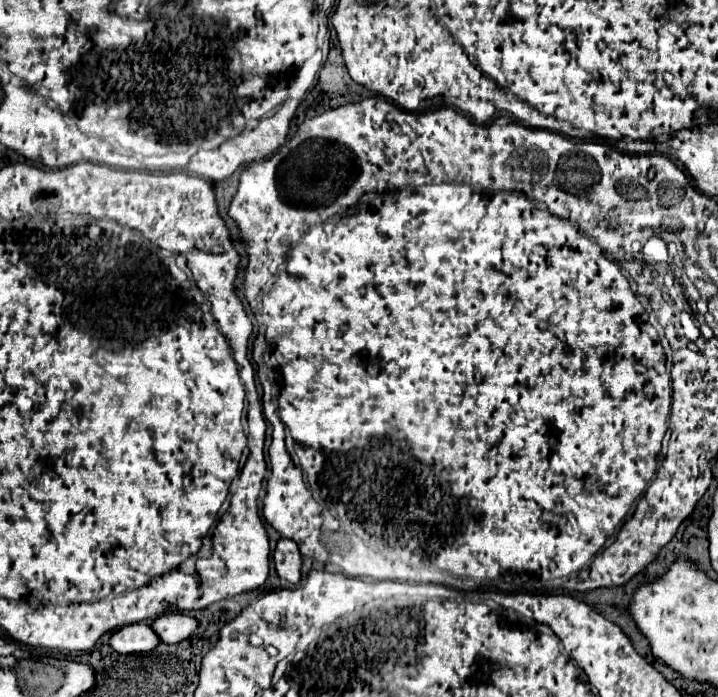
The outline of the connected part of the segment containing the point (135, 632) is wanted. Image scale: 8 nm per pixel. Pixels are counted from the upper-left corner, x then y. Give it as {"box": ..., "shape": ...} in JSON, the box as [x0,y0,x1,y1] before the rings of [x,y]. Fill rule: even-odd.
{"box":[110,622,160,654],"shape":[[[140,622],[140,624],[128,624],[116,630],[110,638],[110,644],[120,654],[148,652],[156,648],[156,644],[160,644],[160,638],[156,636],[156,632],[152,632],[152,626]]]}

